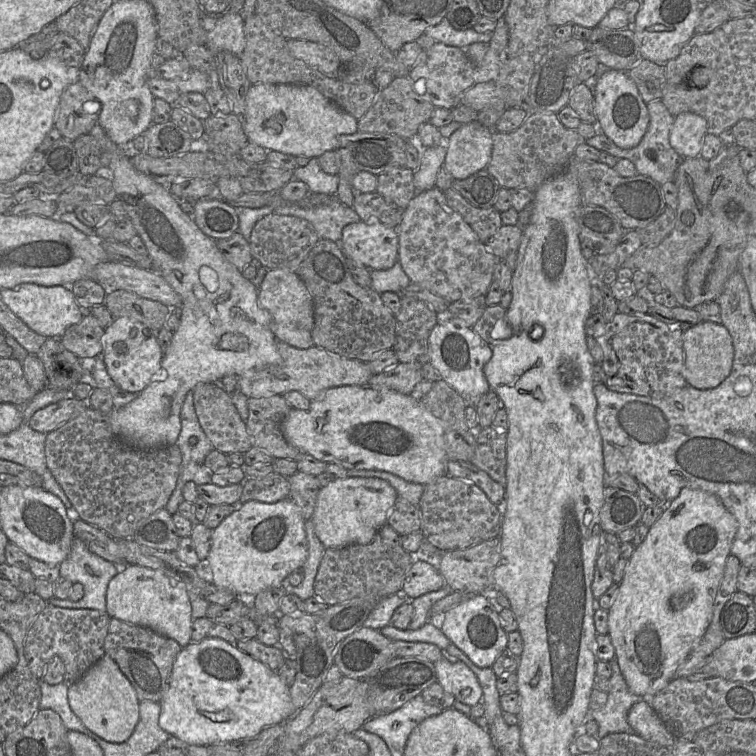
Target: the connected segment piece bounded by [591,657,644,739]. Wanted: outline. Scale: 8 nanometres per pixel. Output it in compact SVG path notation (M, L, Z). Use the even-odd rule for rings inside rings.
M615 657L610 664L612 675L609 679L611 687L608 700L601 709L591 711L599 726L599 739L610 733L635 734L627 721L628 712L635 703L644 701L643 697L630 692Z

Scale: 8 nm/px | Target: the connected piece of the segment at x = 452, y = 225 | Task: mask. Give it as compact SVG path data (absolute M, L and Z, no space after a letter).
M436 186L417 192L406 208L402 222L393 229L399 238L397 261L412 284L429 290L449 303L485 296L493 282L494 268L499 259L486 248L462 217L449 207L443 192Z

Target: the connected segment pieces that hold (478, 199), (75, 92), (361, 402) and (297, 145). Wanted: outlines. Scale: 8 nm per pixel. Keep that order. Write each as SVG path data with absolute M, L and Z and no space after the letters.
M484 169L466 179L453 179L451 188L474 207L486 209L494 205L500 186L496 179Z
M79 81L69 84L60 97L54 127L61 136L74 140L81 135L89 134L97 124L101 111L101 104Z
M370 386L325 390L307 410L290 409L282 423L285 439L302 453L348 470L381 470L427 485L446 474L445 430L411 394Z
M257 83L252 84L246 95L244 131L249 142L265 149L291 154L295 157L318 158L327 151L335 150L338 137L358 131L358 120L326 98L319 90L309 85Z

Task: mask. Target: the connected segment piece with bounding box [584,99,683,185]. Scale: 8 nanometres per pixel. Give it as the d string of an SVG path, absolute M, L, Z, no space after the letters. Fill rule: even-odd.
M660 99L651 101L646 105L649 114L649 124L644 136L637 146L630 149L623 149L615 145L612 140L602 134L602 129L597 119L594 124L591 124L596 135L584 140L584 142L599 151L606 152L620 159L629 160L633 163L639 175L647 176L660 185L666 182L673 182L676 170L683 159L671 147L669 142L669 135L674 122L674 116L668 111Z

